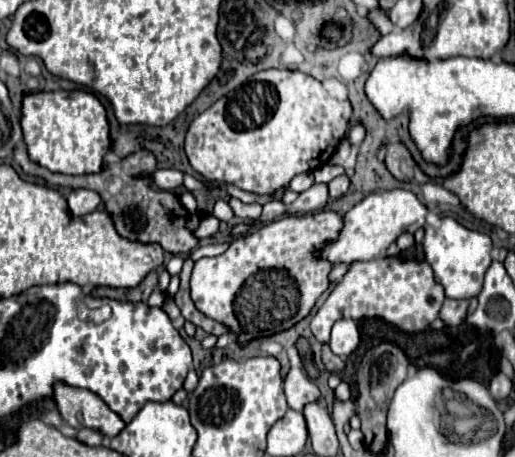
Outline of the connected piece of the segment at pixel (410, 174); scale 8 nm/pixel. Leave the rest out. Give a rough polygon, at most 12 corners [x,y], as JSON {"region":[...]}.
{"region":[[387,144],[385,164],[397,180],[425,184],[403,144]]}

